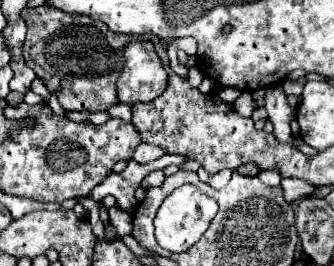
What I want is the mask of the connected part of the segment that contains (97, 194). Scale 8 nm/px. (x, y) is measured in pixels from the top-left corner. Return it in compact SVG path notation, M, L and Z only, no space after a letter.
M176 154L162 156L162 158L158 158L158 160L150 162L150 164L138 164L138 162L130 160L130 164L126 166L124 172L106 176L106 180L103 180L98 186L92 188L92 192L88 194L88 198L92 198L94 202L102 202L108 194L112 194L122 210L134 208L134 206L138 204L136 198L134 198L134 192L136 192L138 184L142 182L142 178L144 178L146 174L150 174L152 170L166 168L168 164L182 166L184 162L188 162L188 158L176 156Z

